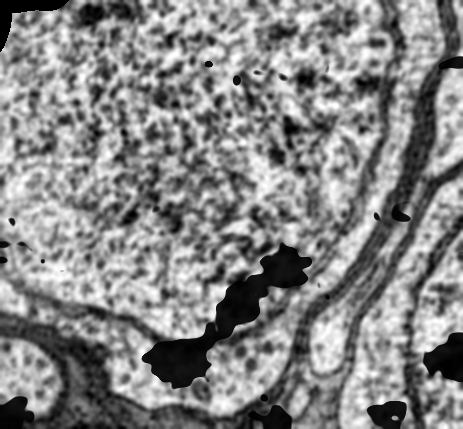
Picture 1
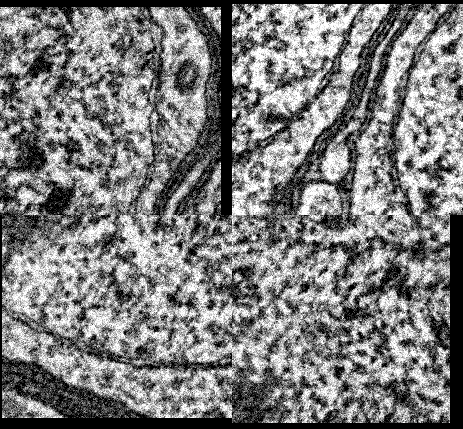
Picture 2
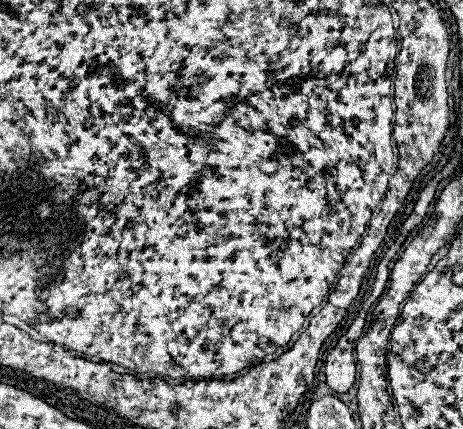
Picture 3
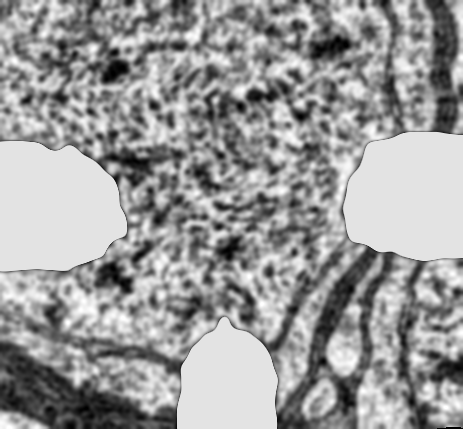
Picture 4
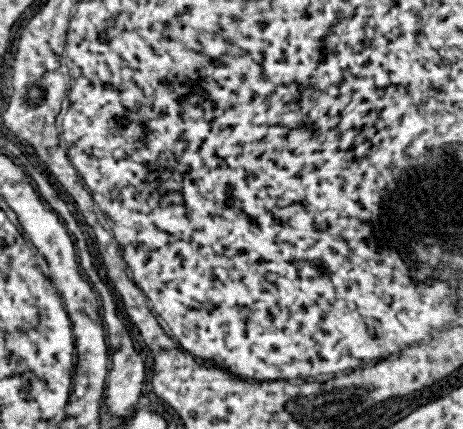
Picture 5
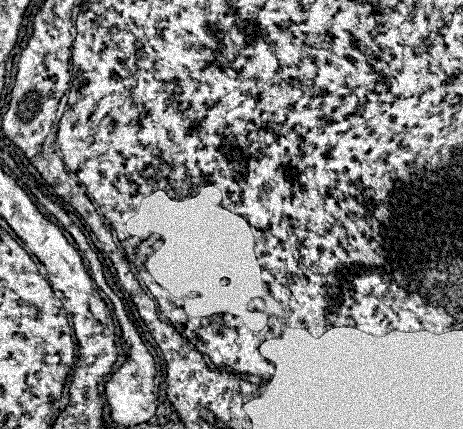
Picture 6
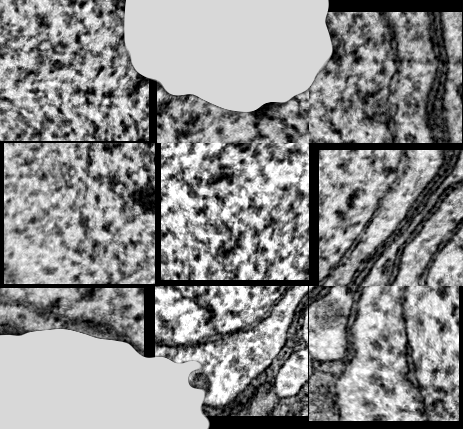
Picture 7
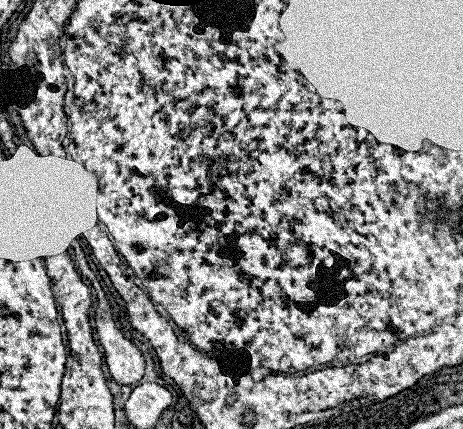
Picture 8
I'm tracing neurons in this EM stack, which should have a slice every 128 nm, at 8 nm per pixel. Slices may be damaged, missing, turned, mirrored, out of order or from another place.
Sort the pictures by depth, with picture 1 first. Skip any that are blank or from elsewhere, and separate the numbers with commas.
1, 7, 4, 8, 2, 3, 5, 6

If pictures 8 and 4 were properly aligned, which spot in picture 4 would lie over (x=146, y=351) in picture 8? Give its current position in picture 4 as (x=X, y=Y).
(x=324, y=351)

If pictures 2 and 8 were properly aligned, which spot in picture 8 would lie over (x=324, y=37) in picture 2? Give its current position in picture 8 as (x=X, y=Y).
(x=138, y=248)

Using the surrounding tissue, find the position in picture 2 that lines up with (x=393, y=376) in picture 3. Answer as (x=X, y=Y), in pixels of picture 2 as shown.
(x=396, y=165)

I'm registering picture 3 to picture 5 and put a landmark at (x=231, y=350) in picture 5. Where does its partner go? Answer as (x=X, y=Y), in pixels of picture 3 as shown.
(x=236, y=350)

